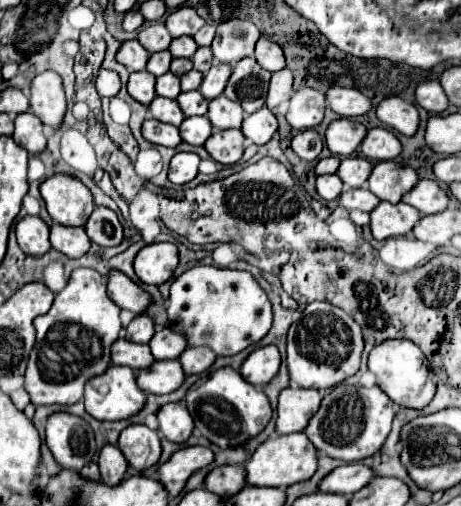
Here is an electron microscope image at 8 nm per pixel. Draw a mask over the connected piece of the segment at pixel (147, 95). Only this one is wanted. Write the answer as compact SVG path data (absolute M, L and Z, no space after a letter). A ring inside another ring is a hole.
M147 70L143 72L133 72L127 82L129 94L143 106L149 106L155 100L155 76L149 74Z

